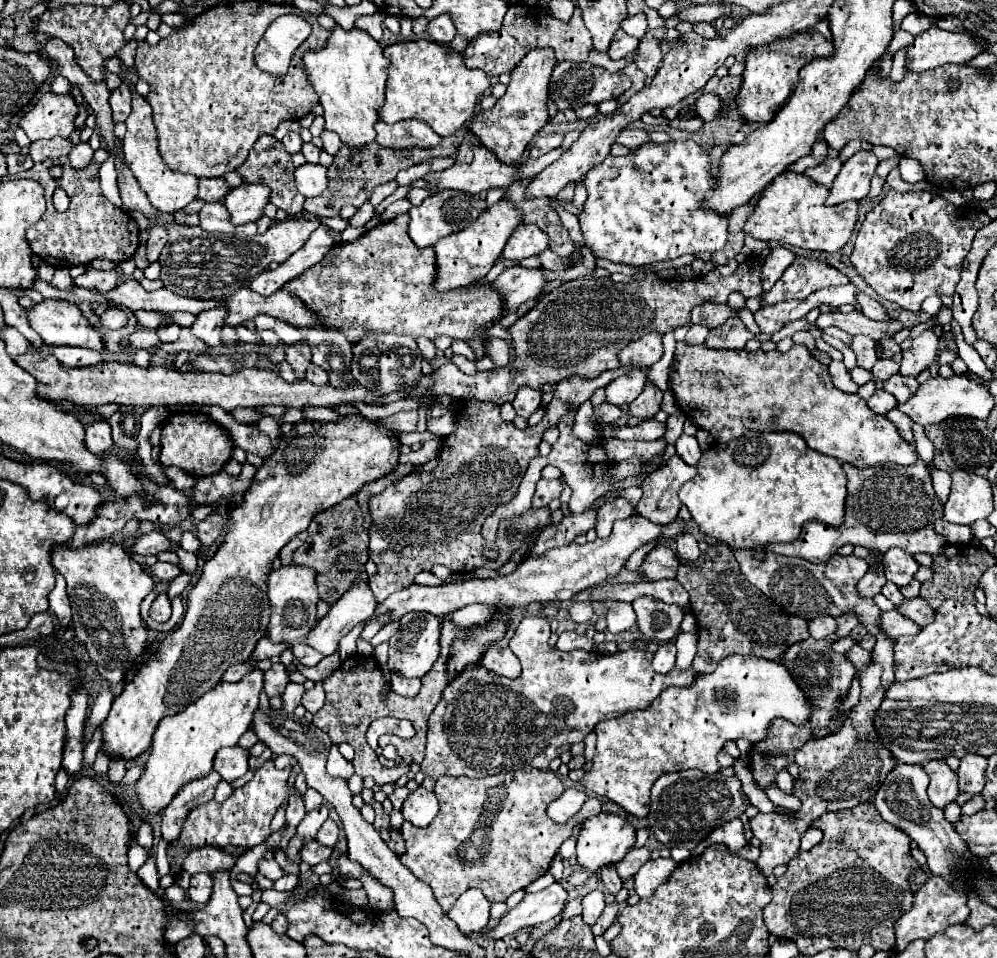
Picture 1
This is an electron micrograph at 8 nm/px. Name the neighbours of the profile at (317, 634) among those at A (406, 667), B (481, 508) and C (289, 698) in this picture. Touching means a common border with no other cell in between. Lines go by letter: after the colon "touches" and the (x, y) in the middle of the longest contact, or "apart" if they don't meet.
A: apart
B: touches (371, 591)
C: apart

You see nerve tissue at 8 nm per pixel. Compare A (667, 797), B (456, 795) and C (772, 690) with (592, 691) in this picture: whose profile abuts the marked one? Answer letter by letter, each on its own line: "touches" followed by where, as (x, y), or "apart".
A: apart
B: touches (493, 774)
C: touches (647, 706)

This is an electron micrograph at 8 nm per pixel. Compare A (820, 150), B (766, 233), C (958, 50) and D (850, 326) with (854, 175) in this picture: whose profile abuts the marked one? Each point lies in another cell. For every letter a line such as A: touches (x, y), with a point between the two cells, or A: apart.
A: apart
B: touches (837, 204)
C: apart
D: apart

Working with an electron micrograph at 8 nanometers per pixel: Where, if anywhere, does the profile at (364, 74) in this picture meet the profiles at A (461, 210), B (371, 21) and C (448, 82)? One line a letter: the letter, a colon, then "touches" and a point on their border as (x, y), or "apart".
A: apart
B: touches (366, 32)
C: touches (385, 83)

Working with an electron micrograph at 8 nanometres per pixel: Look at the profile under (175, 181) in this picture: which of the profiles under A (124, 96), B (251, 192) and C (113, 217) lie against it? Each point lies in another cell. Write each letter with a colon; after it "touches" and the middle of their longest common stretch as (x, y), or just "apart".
A: touches (131, 107)
B: apart
C: apart

